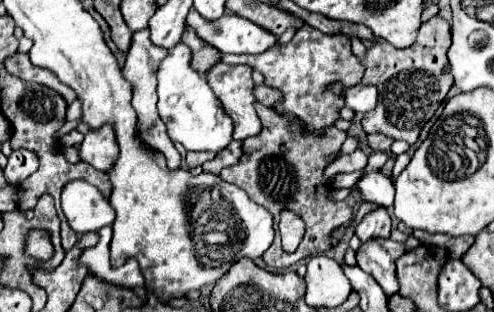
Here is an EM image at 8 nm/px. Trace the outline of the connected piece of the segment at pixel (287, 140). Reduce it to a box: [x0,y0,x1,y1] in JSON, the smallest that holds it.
[219,104,353,270]

